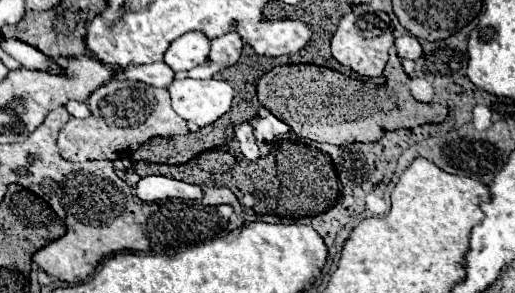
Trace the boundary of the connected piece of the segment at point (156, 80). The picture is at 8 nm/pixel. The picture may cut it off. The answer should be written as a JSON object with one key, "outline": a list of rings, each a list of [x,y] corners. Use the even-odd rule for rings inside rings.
{"outline":[[[154,62],[146,66],[126,66],[126,68],[114,68],[112,80],[138,80],[148,86],[156,88],[168,88],[172,82],[174,72],[164,62]]]}

